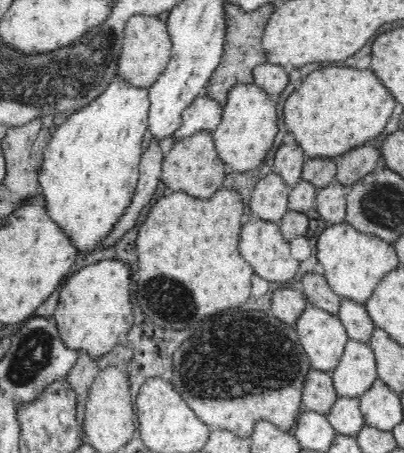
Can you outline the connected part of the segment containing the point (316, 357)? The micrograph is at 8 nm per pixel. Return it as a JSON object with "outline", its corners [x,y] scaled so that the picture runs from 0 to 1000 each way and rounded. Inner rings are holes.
{"outline":[[[765,675],[728,724],[770,810],[822,823],[864,746],[834,695]]]}

